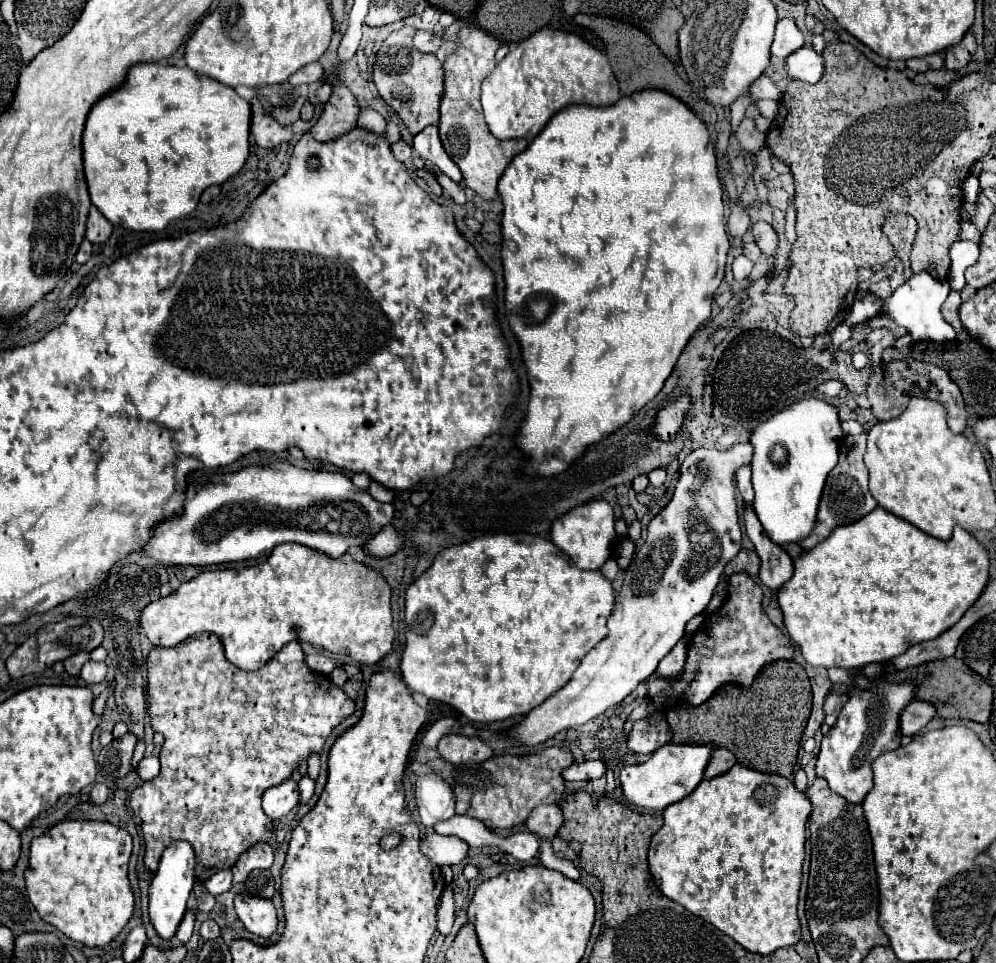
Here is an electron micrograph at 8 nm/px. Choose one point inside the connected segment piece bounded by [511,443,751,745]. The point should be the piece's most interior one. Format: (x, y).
(689, 542)

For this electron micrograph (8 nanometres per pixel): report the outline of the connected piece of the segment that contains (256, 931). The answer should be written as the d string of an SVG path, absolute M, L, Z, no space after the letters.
M247 893L235 897L235 911L245 929L257 937L269 939L277 931L275 907L269 899L249 897Z

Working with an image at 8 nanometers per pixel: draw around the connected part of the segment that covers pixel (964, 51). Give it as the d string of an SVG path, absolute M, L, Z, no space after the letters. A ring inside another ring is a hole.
M967 31L957 45L953 45L953 47L949 47L949 49L945 51L945 67L947 67L947 69L955 69L955 71L967 67L967 63L971 61L971 57L973 57L973 53L975 53L975 47L977 47L977 45L975 45L975 39L973 39L973 35Z

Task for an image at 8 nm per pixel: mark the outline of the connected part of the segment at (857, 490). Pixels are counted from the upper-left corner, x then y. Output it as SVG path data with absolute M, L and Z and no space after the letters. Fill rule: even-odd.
M865 433L863 435L847 435L841 443L839 449L839 463L837 467L829 473L825 487L823 487L823 495L821 495L821 503L819 503L819 513L817 513L817 523L811 531L809 537L805 537L803 541L799 541L801 549L813 549L819 541L823 541L835 527L839 525L847 525L847 523L855 523L861 517L865 517L867 513L871 513L877 507L877 501L869 495L867 489L867 467L863 463L863 455L865 455Z

